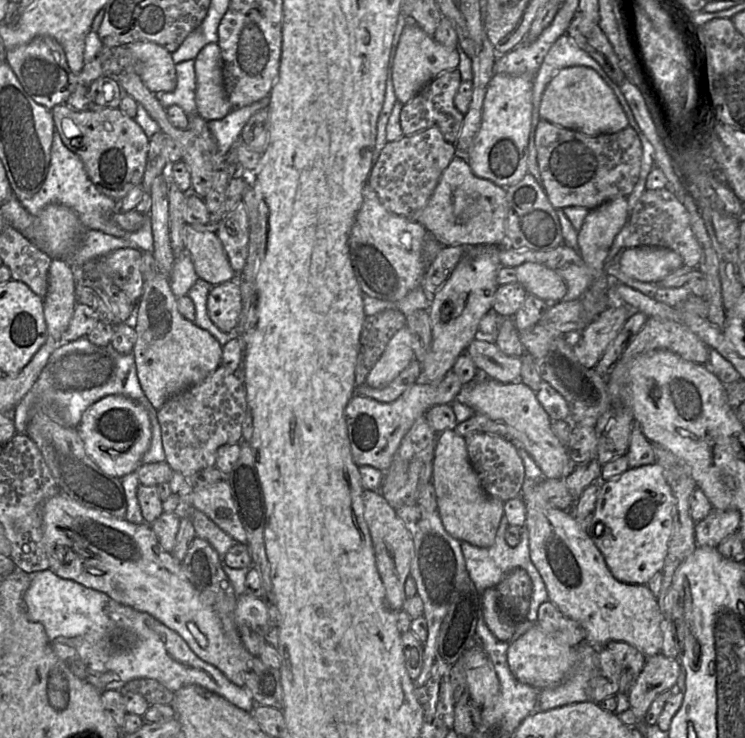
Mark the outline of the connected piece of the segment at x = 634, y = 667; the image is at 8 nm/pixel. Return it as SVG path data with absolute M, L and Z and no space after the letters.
M610 641L604 648L613 654L620 669L619 692L627 695L641 673L647 657L637 648L622 641Z

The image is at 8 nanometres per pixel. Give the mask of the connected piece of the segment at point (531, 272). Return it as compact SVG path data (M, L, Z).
M525 262L515 269L518 282L528 294L548 303L556 303L564 299L567 293L566 284L554 270L533 262Z

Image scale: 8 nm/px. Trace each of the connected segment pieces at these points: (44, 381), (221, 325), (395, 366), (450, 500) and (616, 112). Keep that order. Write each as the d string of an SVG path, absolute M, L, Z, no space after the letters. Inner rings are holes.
M87 337L60 345L49 357L48 362L32 389L10 413L16 432L24 434L28 424L30 409L36 404L53 405L59 419L68 427L78 428L83 413L95 402L109 395L120 394L139 403L147 411L151 422L151 444L142 457L142 463L149 464L166 460L162 444L161 426L157 409L145 395L138 376L135 357L132 352L121 354L111 345L97 346Z
M236 280L210 287L207 298L207 312L210 320L223 332L236 329L242 311L242 298Z
M404 326L389 340L381 357L366 376L365 384L376 389L385 388L413 359L413 337L409 328Z
M454 429L438 434L433 459L432 484L445 530L460 542L465 541L481 548L492 546L504 515L504 502L489 496L483 490L469 461L465 439Z
M562 68L546 86L539 109L541 119L589 136L616 133L629 126L627 116L612 89L591 68Z

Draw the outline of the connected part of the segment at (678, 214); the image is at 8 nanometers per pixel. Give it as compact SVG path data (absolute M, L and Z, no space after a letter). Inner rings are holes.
M667 187L645 190L635 204L629 221L629 235L623 248L657 246L669 248L679 253L683 265L697 268L701 258L701 248L690 227L690 216L680 199Z

